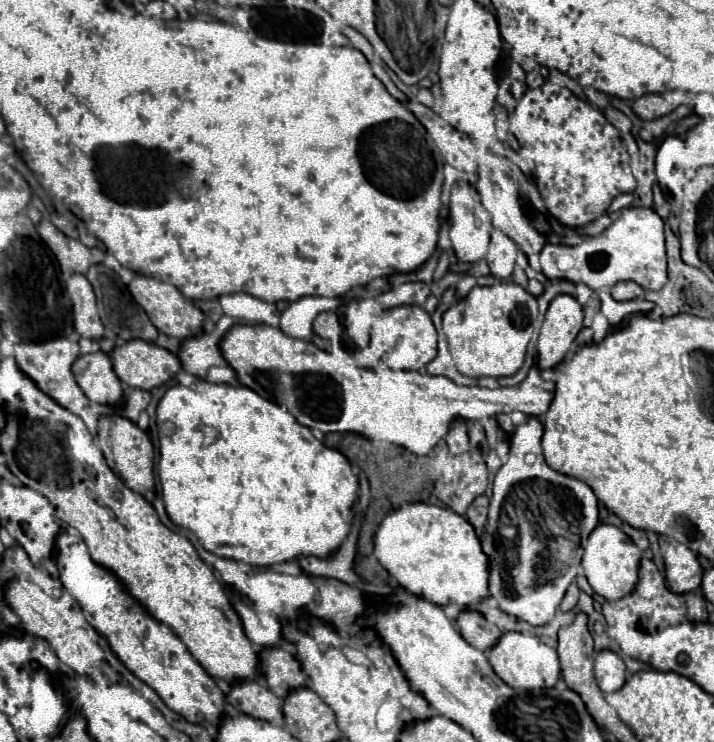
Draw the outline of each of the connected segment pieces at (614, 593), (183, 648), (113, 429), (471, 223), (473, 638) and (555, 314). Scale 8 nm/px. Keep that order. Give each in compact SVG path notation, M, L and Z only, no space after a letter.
M599 523L587 539L587 547L581 561L583 575L587 577L589 585L593 587L597 595L605 599L619 599L635 587L639 557L641 557L639 549L631 543L631 539L619 527L613 527L609 523Z
M61 531L57 535L53 561L59 569L63 587L79 601L85 619L107 639L111 651L137 679L147 683L171 711L183 715L187 721L217 723L223 713L223 691L215 685L213 677L199 667L187 645L169 625L149 615L109 567L93 561L85 543L77 535L69 531Z
M103 415L99 421L97 429L99 439L107 439L107 447L113 451L113 461L117 467L117 473L121 479L137 493L145 493L155 485L155 475L153 475L153 445L147 437L147 433L131 419L121 417L121 415Z
M459 179L453 185L447 217L447 233L453 253L463 263L475 263L485 257L489 245L489 219L479 215L475 193Z
M463 609L459 613L457 629L469 645L479 647L479 649L487 649L501 635L497 625L489 623L487 617L475 609Z
M561 295L549 305L537 341L537 367L541 371L555 369L565 361L573 341L583 329L581 321L583 321L583 311L575 299Z

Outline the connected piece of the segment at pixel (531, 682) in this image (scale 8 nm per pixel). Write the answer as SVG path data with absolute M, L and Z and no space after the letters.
M509 631L503 633L489 649L487 659L493 673L505 681L509 687L521 689L539 689L539 687L553 687L557 681L559 671L559 657L553 647L549 647L543 639L523 631Z

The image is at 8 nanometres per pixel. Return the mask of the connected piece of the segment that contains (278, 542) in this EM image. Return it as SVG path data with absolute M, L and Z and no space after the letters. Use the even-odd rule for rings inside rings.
M197 379L195 387L175 385L165 391L157 405L156 419L159 427L159 461L157 475L163 487L163 501L167 507L169 517L183 527L189 527L205 545L205 549L213 551L215 555L245 561L249 565L271 565L279 561L287 561L301 555L315 555L325 557L331 549L335 549L347 535L351 525L351 505L357 497L357 479L351 473L351 463L343 453L337 449L325 449L321 441L317 441L311 435L311 429L301 425L289 411L283 407L271 403L269 399L263 399L259 393L251 391L245 385L233 385L233 383L209 383L207 379ZM207 431L213 431L215 435L209 437Z

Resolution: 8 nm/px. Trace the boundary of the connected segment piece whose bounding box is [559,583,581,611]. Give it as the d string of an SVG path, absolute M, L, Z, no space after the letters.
M571 583L569 585L569 589L567 589L567 593L565 593L565 597L563 597L563 603L559 605L559 609L561 611L573 611L575 609L575 605L577 605L577 601L579 601L579 587L577 587L577 583Z

